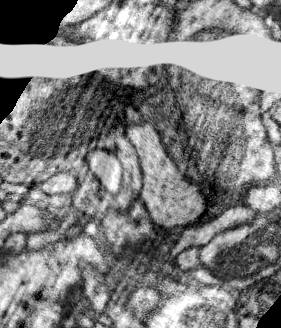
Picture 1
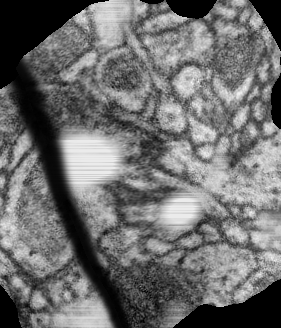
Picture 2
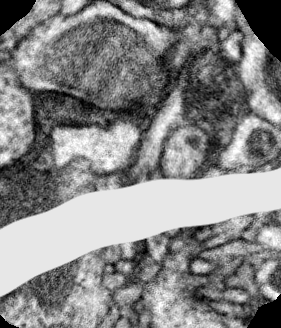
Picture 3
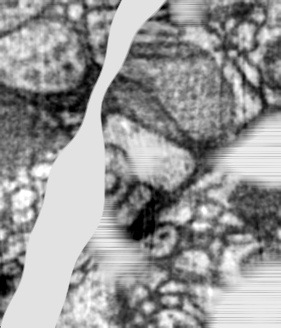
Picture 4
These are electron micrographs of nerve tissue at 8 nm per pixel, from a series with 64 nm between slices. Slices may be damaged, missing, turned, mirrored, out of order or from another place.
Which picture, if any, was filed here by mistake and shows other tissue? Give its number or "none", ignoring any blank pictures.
none

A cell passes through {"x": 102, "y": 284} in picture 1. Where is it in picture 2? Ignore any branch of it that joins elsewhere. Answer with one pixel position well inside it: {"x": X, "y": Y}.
{"x": 199, "y": 131}

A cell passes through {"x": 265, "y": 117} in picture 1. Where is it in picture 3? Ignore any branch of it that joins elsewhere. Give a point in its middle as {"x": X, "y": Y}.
{"x": 133, "y": 8}

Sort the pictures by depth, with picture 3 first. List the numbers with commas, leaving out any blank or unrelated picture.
3, 2, 4, 1

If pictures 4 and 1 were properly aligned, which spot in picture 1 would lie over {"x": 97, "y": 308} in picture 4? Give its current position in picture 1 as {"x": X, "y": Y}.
{"x": 48, "y": 289}

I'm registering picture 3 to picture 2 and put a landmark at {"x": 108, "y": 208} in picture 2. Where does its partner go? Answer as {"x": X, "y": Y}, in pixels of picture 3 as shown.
{"x": 119, "y": 162}

